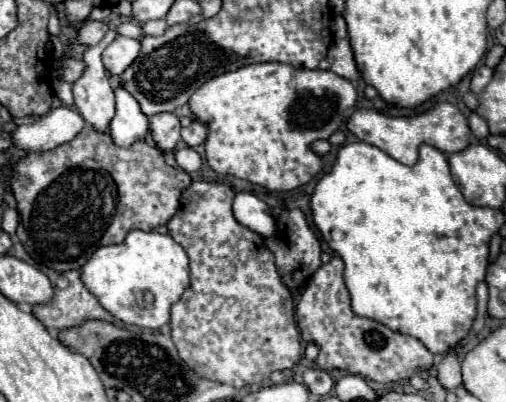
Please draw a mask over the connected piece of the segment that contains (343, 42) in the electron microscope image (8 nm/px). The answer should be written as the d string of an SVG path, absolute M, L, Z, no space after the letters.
M336 39L332 43L326 59L330 61L330 71L334 71L336 75L340 75L348 81L358 81L360 79L360 71L356 67L354 53L352 53L352 47L350 47L348 39Z

